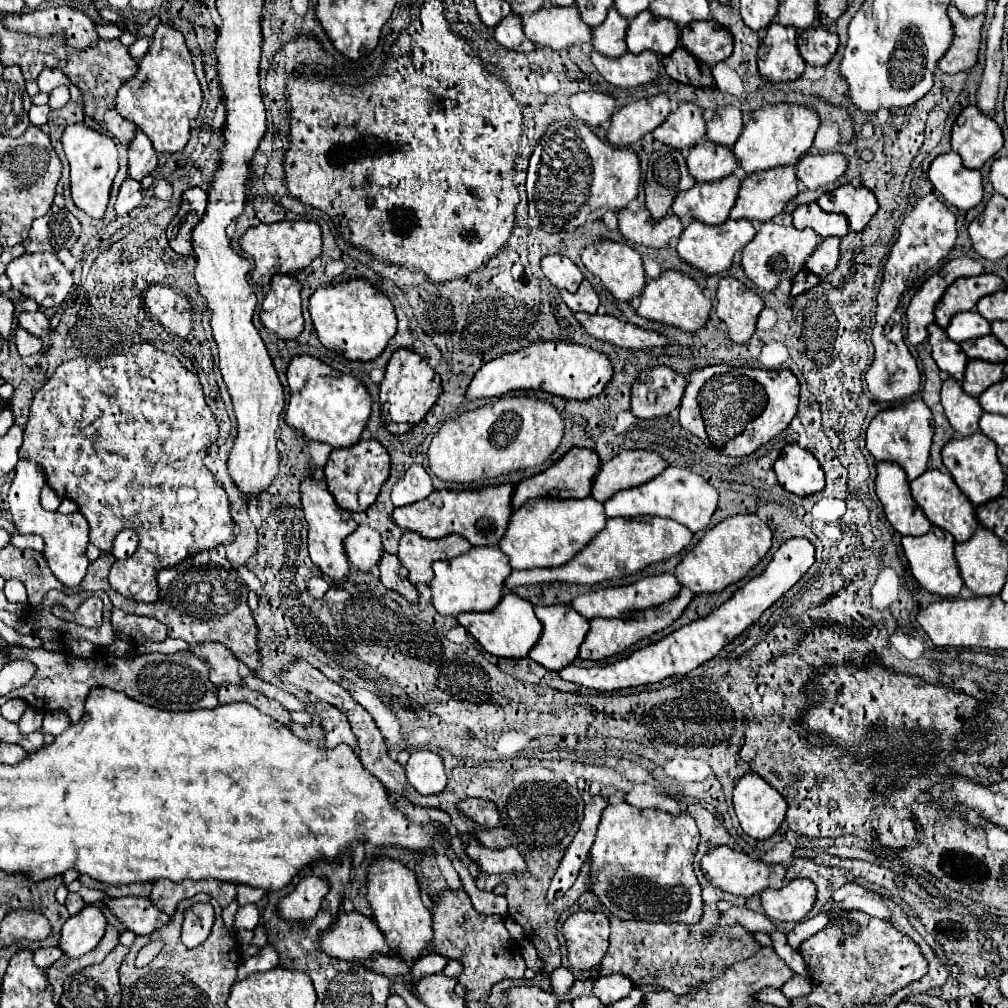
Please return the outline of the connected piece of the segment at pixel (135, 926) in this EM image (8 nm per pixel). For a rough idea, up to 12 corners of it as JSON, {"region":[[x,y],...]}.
{"region":[[147,897],[105,899],[137,935],[171,921]]}

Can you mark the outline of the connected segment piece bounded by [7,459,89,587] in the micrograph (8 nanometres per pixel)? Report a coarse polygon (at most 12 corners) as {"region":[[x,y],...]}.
{"region":[[19,461],[7,503],[19,535],[41,535],[45,559],[77,587],[89,559],[81,513],[41,507],[42,467]]}

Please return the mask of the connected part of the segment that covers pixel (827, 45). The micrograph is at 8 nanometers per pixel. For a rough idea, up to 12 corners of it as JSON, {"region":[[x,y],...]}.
{"region":[[823,25],[799,31],[807,65],[827,65],[839,37]]}

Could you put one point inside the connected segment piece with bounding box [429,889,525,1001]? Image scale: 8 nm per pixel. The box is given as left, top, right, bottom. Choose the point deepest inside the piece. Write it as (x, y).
(481, 942)

